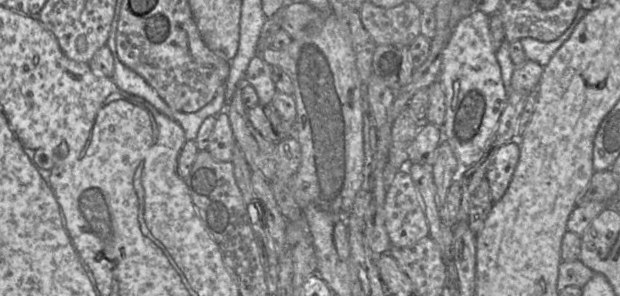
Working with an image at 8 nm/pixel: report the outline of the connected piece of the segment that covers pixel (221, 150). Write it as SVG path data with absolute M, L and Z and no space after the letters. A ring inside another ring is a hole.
M223 110L216 116L207 150L219 162L232 162L235 144L229 116Z

